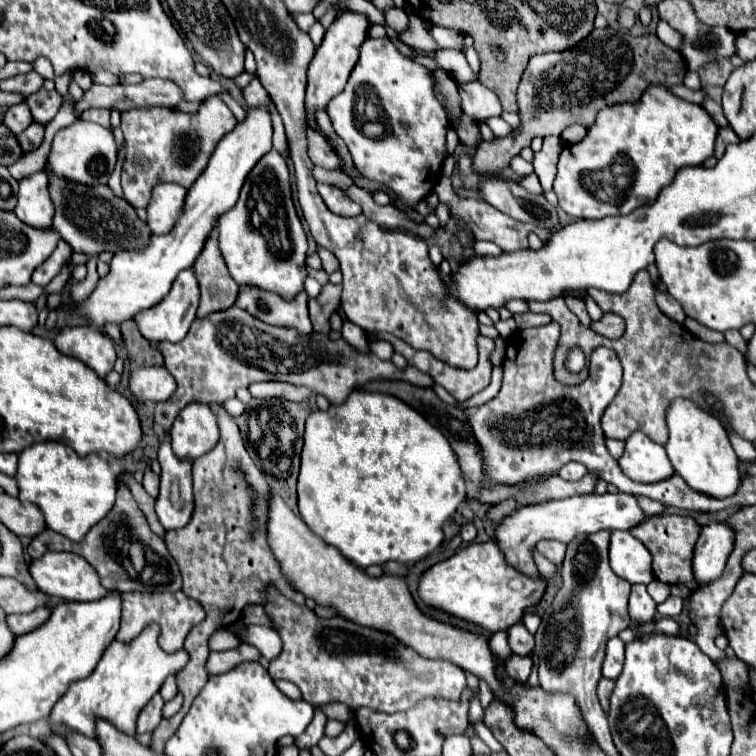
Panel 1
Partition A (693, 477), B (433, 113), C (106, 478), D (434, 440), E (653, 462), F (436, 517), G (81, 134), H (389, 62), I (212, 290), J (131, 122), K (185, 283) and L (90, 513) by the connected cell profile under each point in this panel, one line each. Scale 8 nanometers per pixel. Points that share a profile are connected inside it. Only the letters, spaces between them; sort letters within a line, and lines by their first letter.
A
B H
C L
D F
E
G
I
J
K

